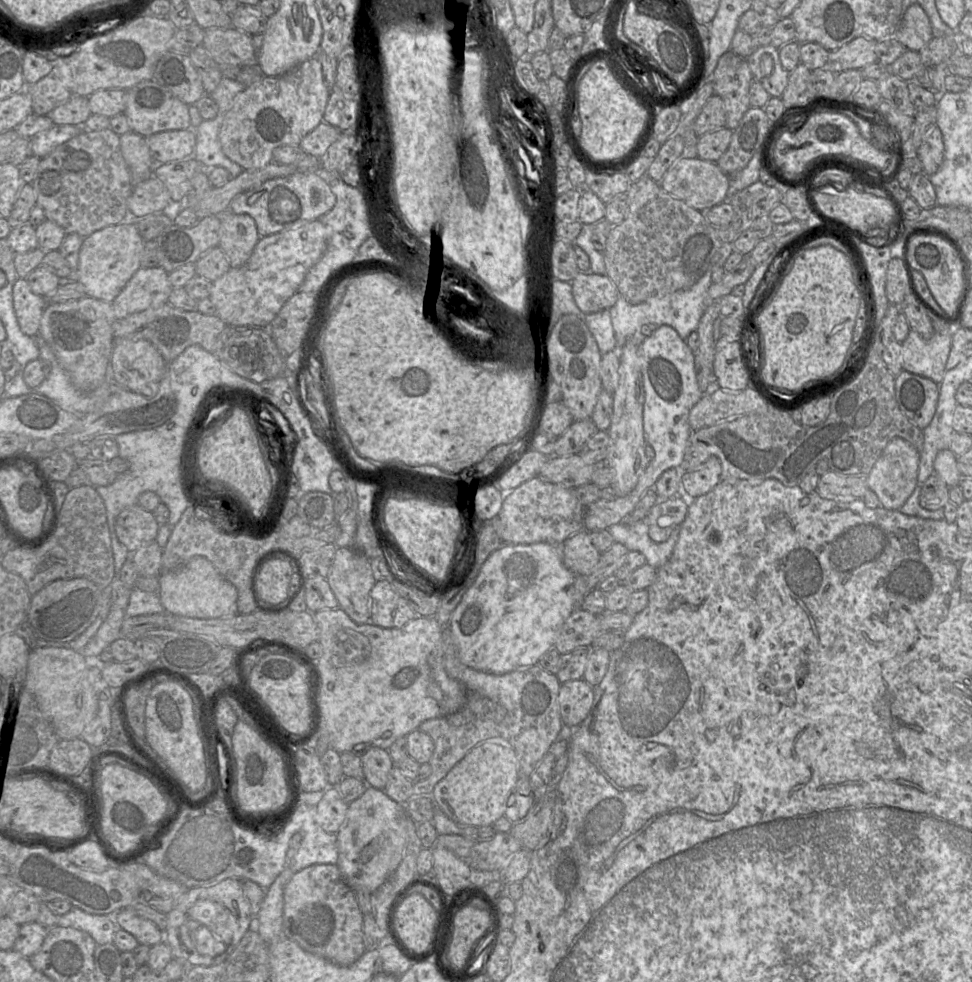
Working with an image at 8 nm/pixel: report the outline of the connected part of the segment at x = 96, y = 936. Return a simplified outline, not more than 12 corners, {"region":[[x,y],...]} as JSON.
{"region":[[75,907],[57,925],[88,933],[97,945],[114,944],[113,916]]}

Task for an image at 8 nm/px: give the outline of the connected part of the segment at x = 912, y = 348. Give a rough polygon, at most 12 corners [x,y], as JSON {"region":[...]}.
{"region":[[911,330],[903,370],[940,384],[952,334],[925,340]]}

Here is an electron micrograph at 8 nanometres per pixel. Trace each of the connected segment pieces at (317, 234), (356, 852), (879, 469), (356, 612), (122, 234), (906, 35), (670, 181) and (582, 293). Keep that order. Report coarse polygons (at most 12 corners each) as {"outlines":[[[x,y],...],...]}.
{"outlines":[[[320,220],[261,237],[212,282],[216,315],[268,329],[320,261]],[[368,785],[336,833],[337,866],[374,893],[406,846],[405,804]],[[895,437],[867,476],[883,508],[898,510],[918,484],[920,453]],[[338,547],[326,579],[339,607],[370,623],[376,580],[360,551]],[[134,219],[84,238],[76,280],[111,303],[142,267]],[[919,4],[904,12],[895,37],[920,52],[934,37]],[[680,157],[659,184],[699,211],[727,199],[716,162]],[[578,273],[570,283],[584,314],[620,297],[606,274]]]}

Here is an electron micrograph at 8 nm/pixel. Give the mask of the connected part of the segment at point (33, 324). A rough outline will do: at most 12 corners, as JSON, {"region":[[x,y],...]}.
{"region":[[24,278],[13,285],[19,326],[36,337],[47,299]]}

